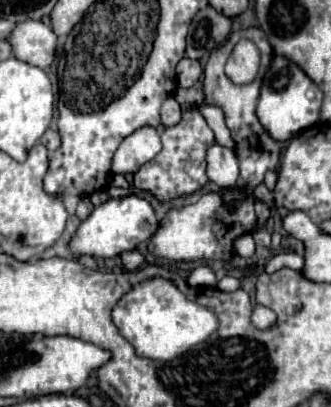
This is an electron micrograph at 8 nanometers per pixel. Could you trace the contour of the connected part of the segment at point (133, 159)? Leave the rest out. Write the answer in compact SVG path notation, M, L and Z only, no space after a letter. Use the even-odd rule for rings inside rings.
M145 125L145 127L137 129L135 133L131 133L129 137L123 139L117 153L113 155L113 167L111 169L115 173L131 175L141 165L151 161L159 151L161 151L161 139L159 139L157 129Z

